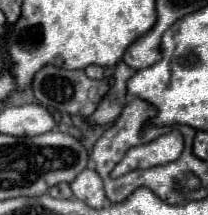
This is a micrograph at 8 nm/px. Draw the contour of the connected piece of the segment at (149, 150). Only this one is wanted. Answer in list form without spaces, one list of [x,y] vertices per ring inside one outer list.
[[[169,131],[165,135],[159,135],[151,143],[131,147],[111,175],[121,177],[133,169],[149,169],[171,163],[179,159],[181,151],[183,151],[183,135],[179,131]]]

